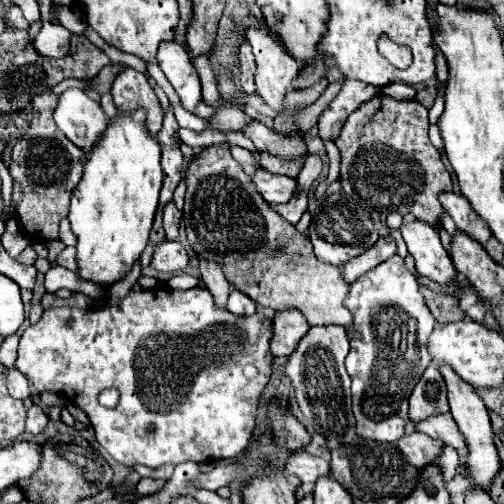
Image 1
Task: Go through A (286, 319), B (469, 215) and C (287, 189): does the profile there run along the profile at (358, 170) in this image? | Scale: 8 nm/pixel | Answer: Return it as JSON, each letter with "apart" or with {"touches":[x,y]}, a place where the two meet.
{"A":"apart","B":{"touches":[439,198]},"C":"apart"}

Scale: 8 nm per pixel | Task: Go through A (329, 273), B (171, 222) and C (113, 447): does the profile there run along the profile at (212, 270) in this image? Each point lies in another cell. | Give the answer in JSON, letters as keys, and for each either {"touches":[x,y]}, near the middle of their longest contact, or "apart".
{"A":{"touches":[220,266]},"B":"apart","C":{"touches":[212,297]}}

